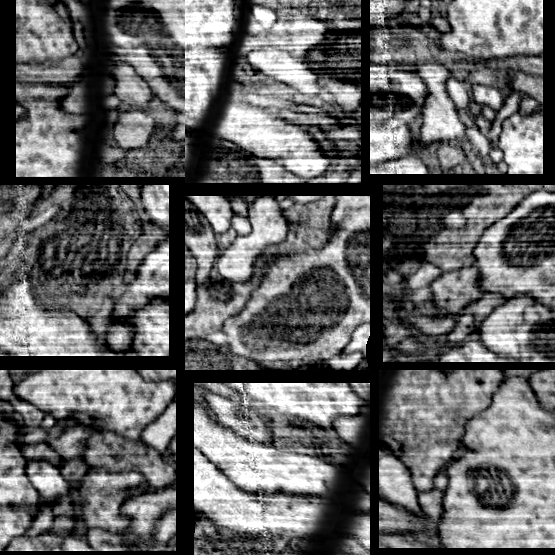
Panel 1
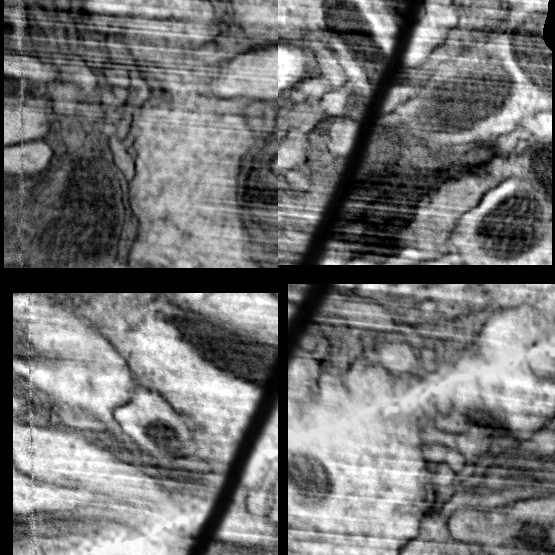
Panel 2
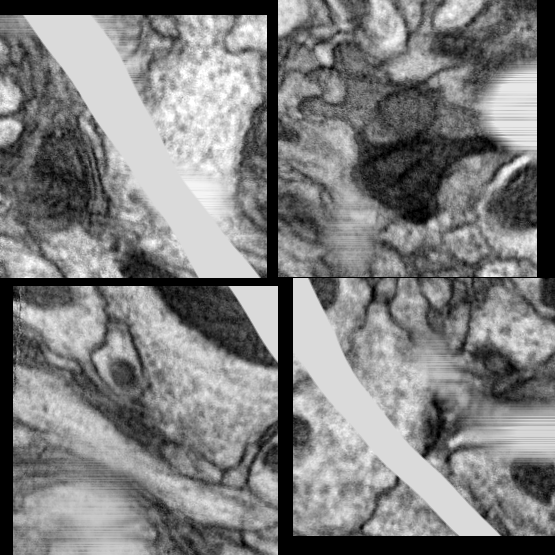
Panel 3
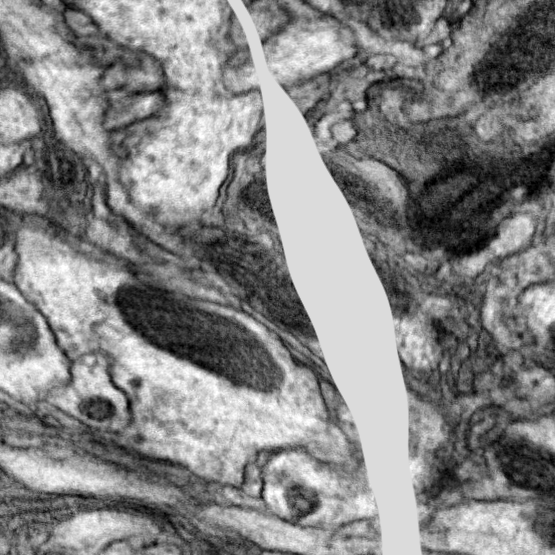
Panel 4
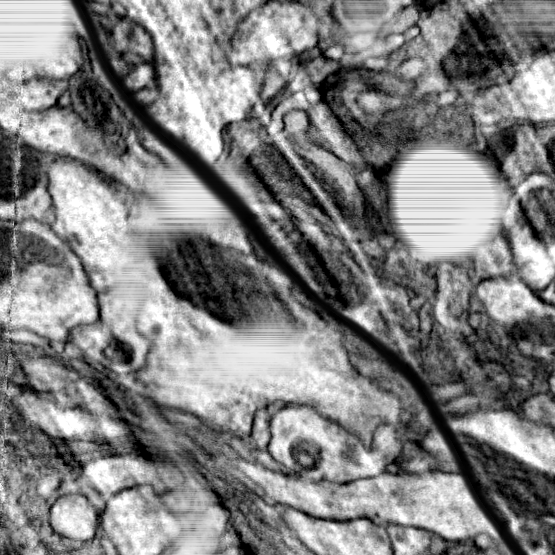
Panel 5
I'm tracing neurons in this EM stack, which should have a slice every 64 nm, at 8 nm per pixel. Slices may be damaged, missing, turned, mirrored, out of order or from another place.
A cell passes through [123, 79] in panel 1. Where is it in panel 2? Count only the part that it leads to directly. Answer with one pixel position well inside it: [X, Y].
[330, 68]

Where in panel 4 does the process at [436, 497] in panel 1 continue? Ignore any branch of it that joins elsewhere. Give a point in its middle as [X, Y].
[253, 482]

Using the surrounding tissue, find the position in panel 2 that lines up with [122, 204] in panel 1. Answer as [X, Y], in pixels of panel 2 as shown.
[113, 194]

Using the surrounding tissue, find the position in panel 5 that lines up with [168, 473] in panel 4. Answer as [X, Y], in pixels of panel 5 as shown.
[180, 423]

